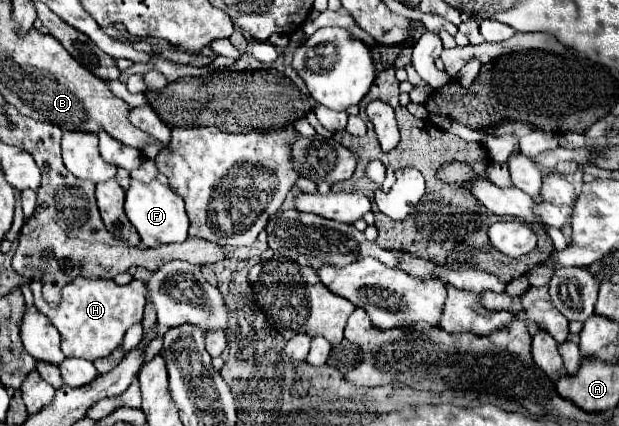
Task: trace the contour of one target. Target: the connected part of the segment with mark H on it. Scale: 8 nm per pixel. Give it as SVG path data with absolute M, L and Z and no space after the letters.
M133 278L127 286L119 286L113 280L73 280L63 288L61 304L51 308L41 296L41 280L31 280L31 290L35 296L35 306L43 312L51 324L61 334L61 350L71 358L85 358L89 362L97 358L107 358L117 346L121 346L123 336L129 326L143 320L143 306L147 298L147 288L143 280Z

